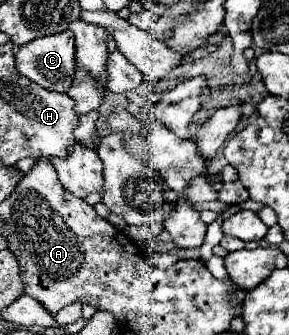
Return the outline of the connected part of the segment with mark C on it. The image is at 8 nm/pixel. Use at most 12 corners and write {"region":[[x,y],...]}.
{"region":[[42,36],[16,52],[32,82],[66,92],[74,76],[74,36]]}

